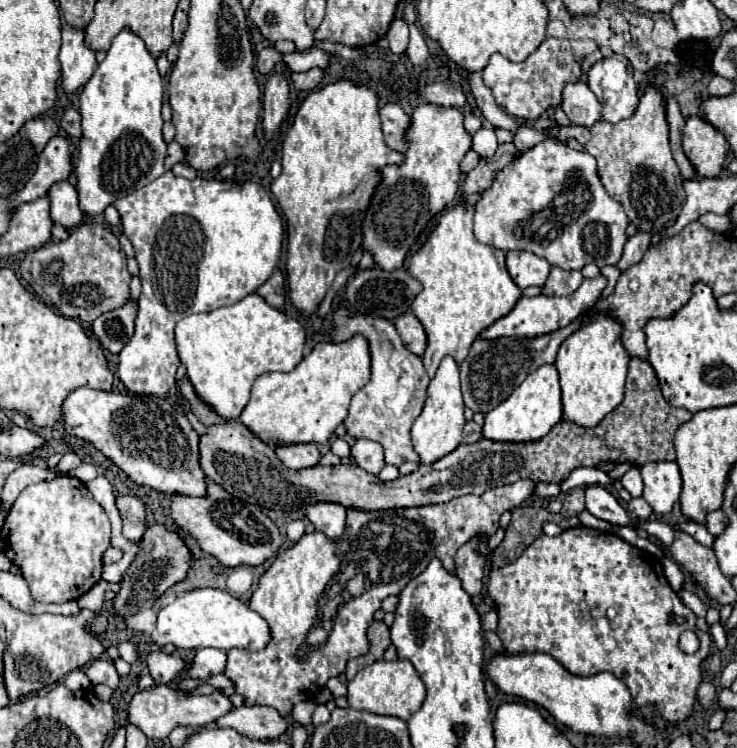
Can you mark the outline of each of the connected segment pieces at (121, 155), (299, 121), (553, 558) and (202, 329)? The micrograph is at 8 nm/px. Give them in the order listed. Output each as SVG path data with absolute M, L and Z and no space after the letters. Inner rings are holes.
M130 31L114 37L106 59L80 93L82 139L78 145L76 191L86 217L98 217L120 197L166 173L166 141L162 137L162 79L144 41Z
M338 81L326 85L316 93L310 93L302 101L294 123L282 143L282 173L272 183L272 193L282 207L288 227L286 273L290 303L302 317L310 317L318 309L336 273L344 269L356 249L360 249L360 225L372 199L372 191L376 189L376 183L380 183L378 171L388 163L400 163L400 159L404 159L404 155L388 149L388 145L384 143L378 117L378 97L374 91L356 87L350 81Z
M574 527L556 537L542 533L514 563L490 573L488 593L498 611L496 633L508 653L548 653L578 677L608 671L630 689L634 707L654 705L662 719L672 725L680 725L694 715L696 689L702 681L702 661L710 653L710 635L696 629L694 611L672 591L656 555L632 547L610 531ZM674 615L686 617L686 623L672 623ZM686 629L694 631L700 639L700 649L694 655L686 655L678 647L678 637Z
M252 293L230 307L184 317L176 325L176 351L186 367L198 399L224 419L238 419L250 399L250 387L258 375L268 371L294 371L302 361L306 343L304 327L270 307Z

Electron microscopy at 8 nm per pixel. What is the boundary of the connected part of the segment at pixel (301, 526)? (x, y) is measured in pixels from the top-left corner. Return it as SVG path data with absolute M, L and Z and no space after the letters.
M302 519L292 521L292 523L288 525L288 539L290 539L292 543L296 543L296 541L304 535L304 529L306 529L306 523L304 523Z

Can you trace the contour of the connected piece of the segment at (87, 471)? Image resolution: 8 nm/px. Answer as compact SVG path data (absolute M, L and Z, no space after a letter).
M82 464L80 467L69 472L69 476L75 477L83 483L87 483L88 481L95 479L98 476L98 473L92 464Z

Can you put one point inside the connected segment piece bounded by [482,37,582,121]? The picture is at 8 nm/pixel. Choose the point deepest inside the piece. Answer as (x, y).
(527, 89)

